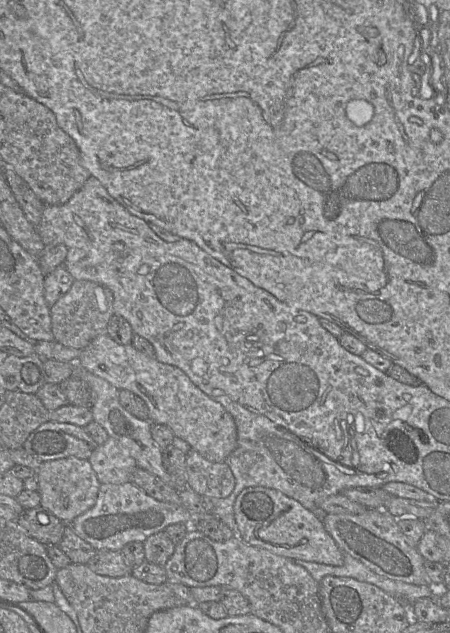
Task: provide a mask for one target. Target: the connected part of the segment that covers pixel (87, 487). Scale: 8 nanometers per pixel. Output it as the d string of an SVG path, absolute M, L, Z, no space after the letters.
M66 457L48 460L40 464L36 473L40 505L67 525L95 505L101 483L88 459Z

